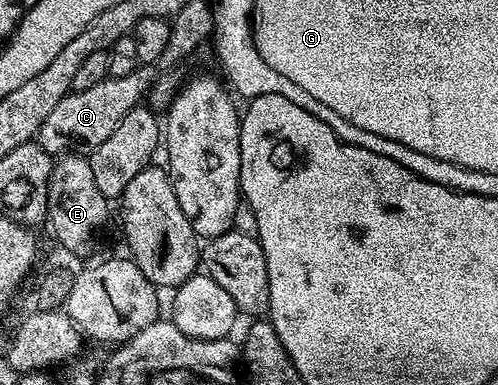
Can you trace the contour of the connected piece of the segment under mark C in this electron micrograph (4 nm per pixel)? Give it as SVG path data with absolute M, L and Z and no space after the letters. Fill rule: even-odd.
M139 65L133 73L125 73L125 77L108 77L97 85L89 85L89 89L84 91L72 91L54 107L49 117L45 117L37 136L39 146L49 156L62 157L74 148L71 147L74 143L84 143L87 149L101 145L101 141L105 141L105 137L109 137L109 133L121 125L121 117L140 106L145 90L156 83L155 70L151 65Z

